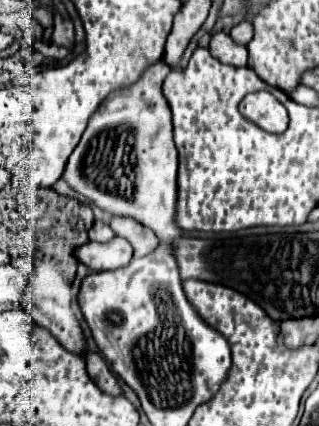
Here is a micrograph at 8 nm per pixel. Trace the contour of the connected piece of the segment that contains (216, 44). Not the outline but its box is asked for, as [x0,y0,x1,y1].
[208,32,248,66]

